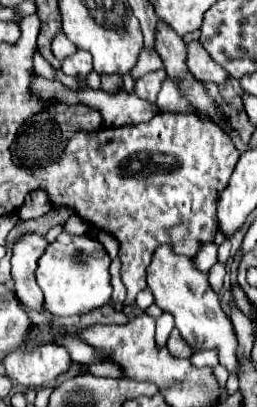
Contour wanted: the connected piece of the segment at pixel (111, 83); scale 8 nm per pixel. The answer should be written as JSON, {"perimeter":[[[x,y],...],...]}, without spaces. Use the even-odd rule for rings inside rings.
{"perimeter":[[[102,74],[102,90],[106,92],[118,92],[122,78],[118,78],[118,74]]]}

